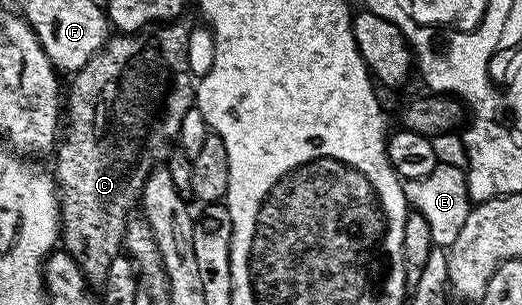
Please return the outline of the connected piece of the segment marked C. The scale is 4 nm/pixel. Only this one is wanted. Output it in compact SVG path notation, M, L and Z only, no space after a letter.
M172 21L166 25L152 25L142 31L115 33L108 38L107 44L99 48L99 52L87 62L80 71L70 76L71 88L65 91L65 126L57 143L55 155L55 171L53 178L57 184L59 197L59 222L61 224L61 247L68 251L79 262L79 268L87 276L88 284L101 285L105 281L105 273L109 273L109 264L113 257L123 251L123 237L127 228L127 220L132 218L134 209L140 202L143 186L152 171L167 159L173 144L179 138L181 121L185 121L185 113L193 110L195 103L196 80L191 80L191 59L187 56L187 42L191 39L191 27L184 21Z

